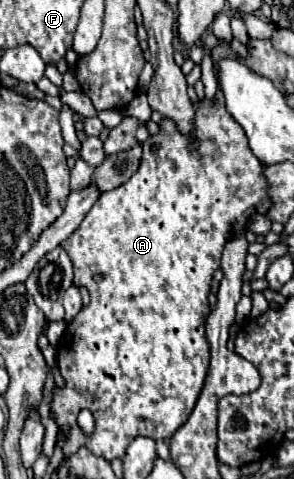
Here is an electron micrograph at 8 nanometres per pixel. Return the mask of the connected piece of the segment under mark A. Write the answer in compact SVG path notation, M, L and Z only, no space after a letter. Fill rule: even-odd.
M217 92L215 104L209 104L209 100L203 100L201 104L195 106L195 112L197 112L197 124L195 126L197 126L197 138L199 138L199 148L197 150L191 150L189 136L181 134L171 120L163 120L161 134L149 136L147 142L143 144L143 160L141 160L139 170L123 186L119 186L115 190L109 190L109 192L103 192L99 196L99 200L95 202L95 206L83 218L81 226L61 244L63 250L67 250L67 254L69 254L69 258L73 262L73 274L75 274L73 284L75 286L85 286L89 290L89 294L91 294L89 306L85 306L69 322L67 334L61 338L61 342L57 346L57 368L59 368L59 374L63 376L63 380L65 380L65 386L63 388L59 388L59 386L53 388L51 414L53 414L55 424L59 426L57 446L61 446L61 450L63 450L63 462L71 454L75 454L75 450L79 450L79 446L87 446L95 456L103 456L107 462L111 462L115 458L123 458L127 446L137 436L171 438L175 434L175 430L179 426L183 426L183 422L189 418L189 414L195 408L195 402L199 398L199 390L203 388L203 380L207 376L207 366L209 366L209 346L207 346L207 338L205 338L205 320L207 320L211 308L209 308L207 296L209 296L213 272L220 268L223 244L235 230L245 230L247 228L249 216L253 212L257 212L257 202L263 202L265 210L269 208L271 202L269 202L269 196L267 196L267 182L263 178L263 166L251 154L251 148L249 148L247 138L245 138L243 130L239 128L239 124L227 114L227 110L223 106L223 94ZM97 274L101 274L103 280L95 280ZM81 408L87 408L95 418L95 434L93 436L85 436L79 430L77 422L75 422ZM61 428L67 428L69 432L63 434Z

